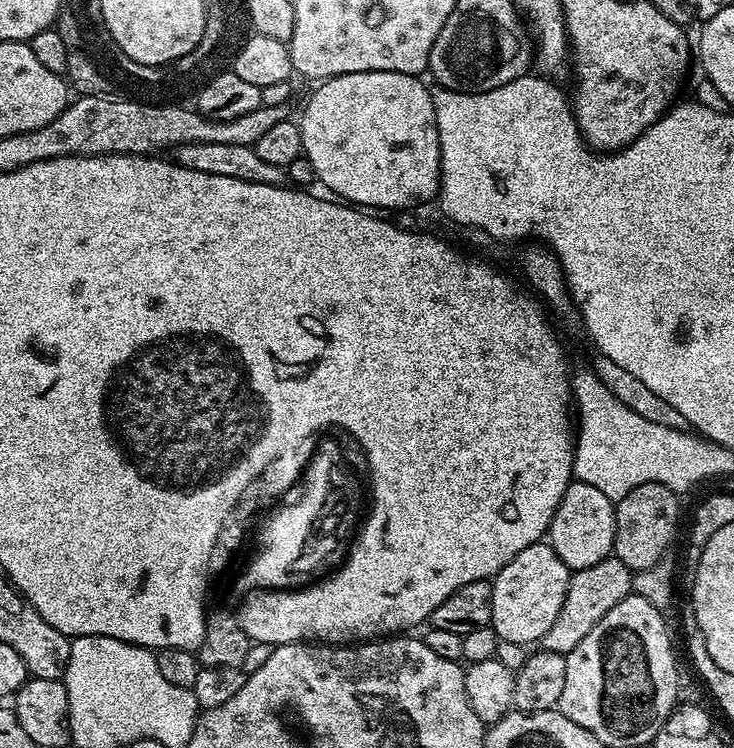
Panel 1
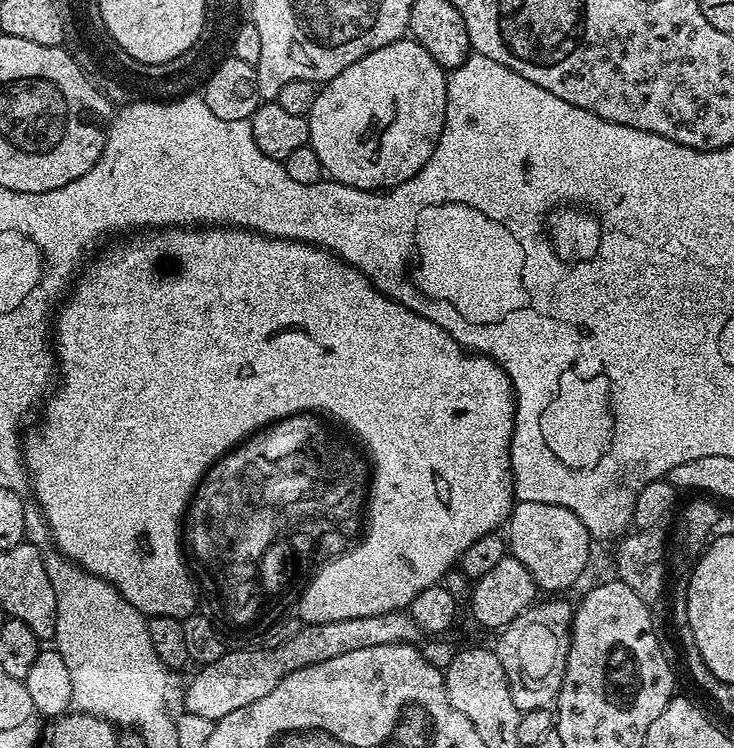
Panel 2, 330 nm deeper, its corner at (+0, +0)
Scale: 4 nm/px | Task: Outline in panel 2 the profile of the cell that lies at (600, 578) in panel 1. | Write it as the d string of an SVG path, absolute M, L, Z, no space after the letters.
M564 598L542 600L507 624L499 633L500 641L494 644L498 662L502 662L502 670L506 670L510 698L514 698L514 706L518 706L521 713L555 705L566 674L568 647L572 645L573 605L568 605Z

